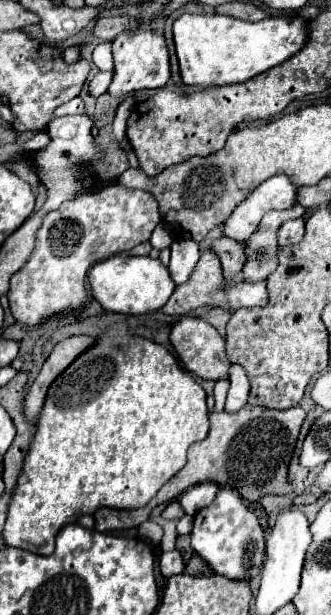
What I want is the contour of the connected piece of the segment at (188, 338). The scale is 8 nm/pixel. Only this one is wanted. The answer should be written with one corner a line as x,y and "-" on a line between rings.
183,317
181,321
177,321
173,325
169,339
171,339
175,351
179,353
183,365
189,371
193,371
195,375
199,375
201,379
211,379
211,381
229,379
231,361
227,359
227,341
211,323
197,319
197,317

